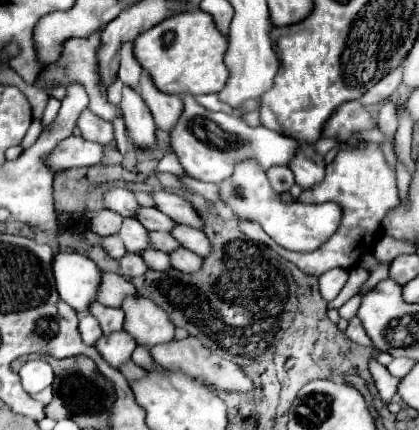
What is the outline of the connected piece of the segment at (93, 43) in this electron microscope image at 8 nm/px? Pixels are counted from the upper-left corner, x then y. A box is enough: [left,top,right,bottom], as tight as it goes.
[38,30,116,120]

